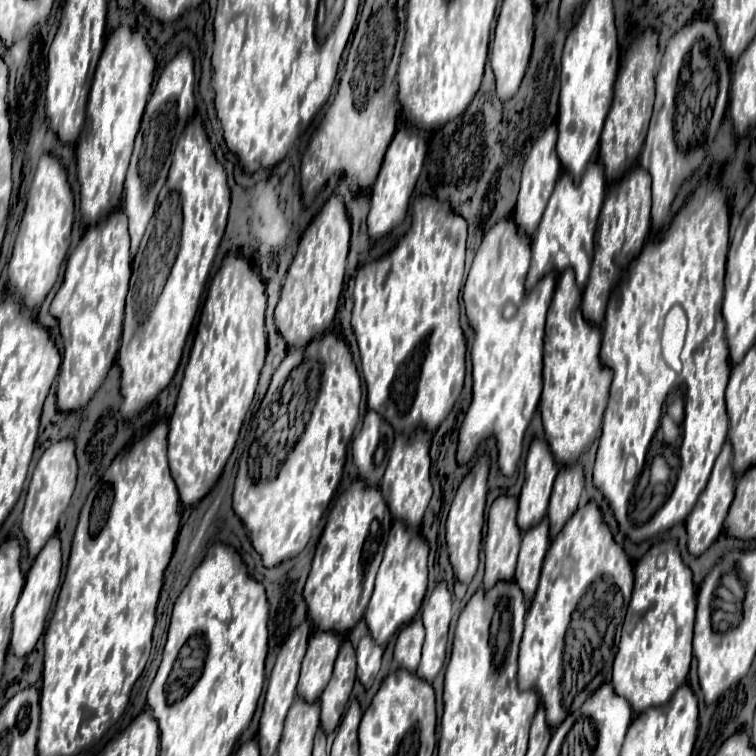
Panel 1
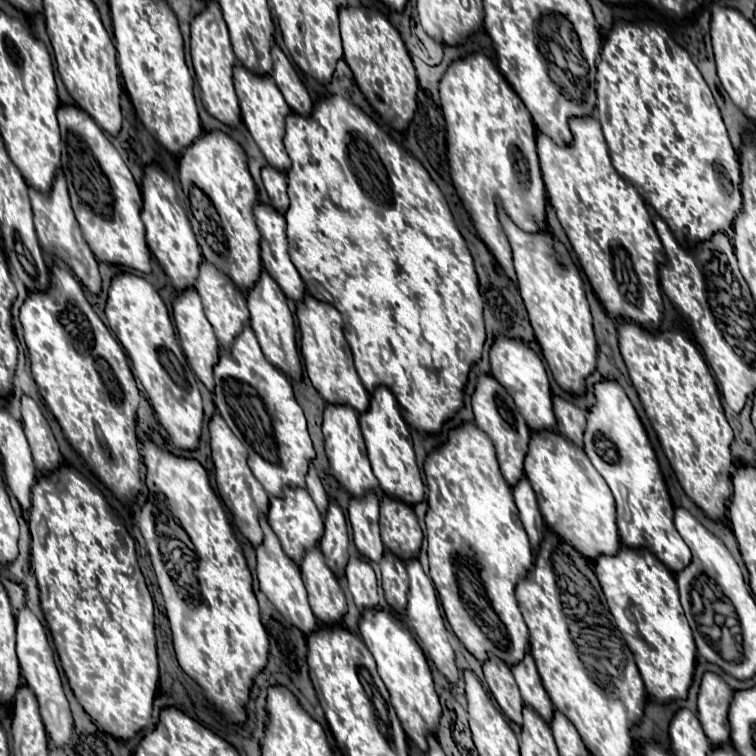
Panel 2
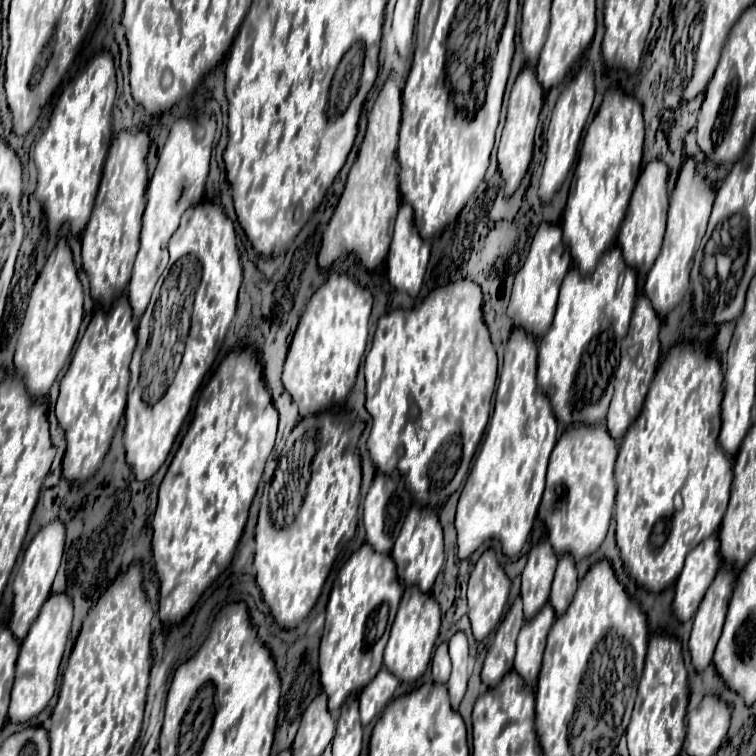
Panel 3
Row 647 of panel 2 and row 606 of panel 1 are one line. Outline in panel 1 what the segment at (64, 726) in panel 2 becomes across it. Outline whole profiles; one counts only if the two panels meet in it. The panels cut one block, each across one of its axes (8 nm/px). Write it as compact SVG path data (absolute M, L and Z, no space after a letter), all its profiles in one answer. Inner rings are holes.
M58 534L50 536L50 540L44 544L42 552L36 556L32 568L26 574L26 586L22 590L12 615L12 634L9 644L9 650L16 656L26 656L34 650L36 640L40 638L42 630L44 630L44 622L46 622L46 614L50 610L52 598L56 594L56 588L60 584L60 568L62 568L62 552L60 552L60 538Z

